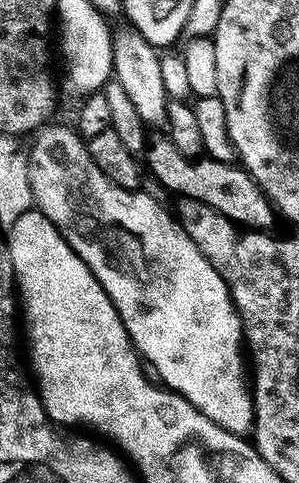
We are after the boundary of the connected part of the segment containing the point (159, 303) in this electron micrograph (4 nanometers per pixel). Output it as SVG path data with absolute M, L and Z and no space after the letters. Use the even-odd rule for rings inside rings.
M45 125L35 135L35 138L37 137L36 143L33 144L32 150L30 149L28 175L30 176L30 188L32 189L32 201L35 209L44 213L59 228L60 235L68 241L70 248L74 248L74 252L78 252L78 256L82 256L82 260L88 265L90 272L94 272L98 284L102 284L106 296L110 296L110 300L114 304L114 308L118 312L118 316L122 320L126 332L132 337L133 346L142 355L143 361L150 361L151 364L154 364L155 368L158 368L160 382L167 389L171 390L173 394L181 394L195 410L202 412L210 420L214 420L214 424L226 428L231 434L241 436L251 435L252 391L250 389L250 374L246 369L244 326L240 323L240 314L232 303L228 285L222 280L222 276L218 276L218 272L214 272L214 264L210 264L210 260L206 260L206 256L202 256L198 244L194 244L194 240L190 240L190 236L184 231L183 226L180 225L179 221L169 211L168 215L150 195L144 194L145 192L124 190L121 186L114 185L104 175L102 168L98 168L98 164L94 164L94 160L88 151L87 141L81 138L71 125L52 125Z

